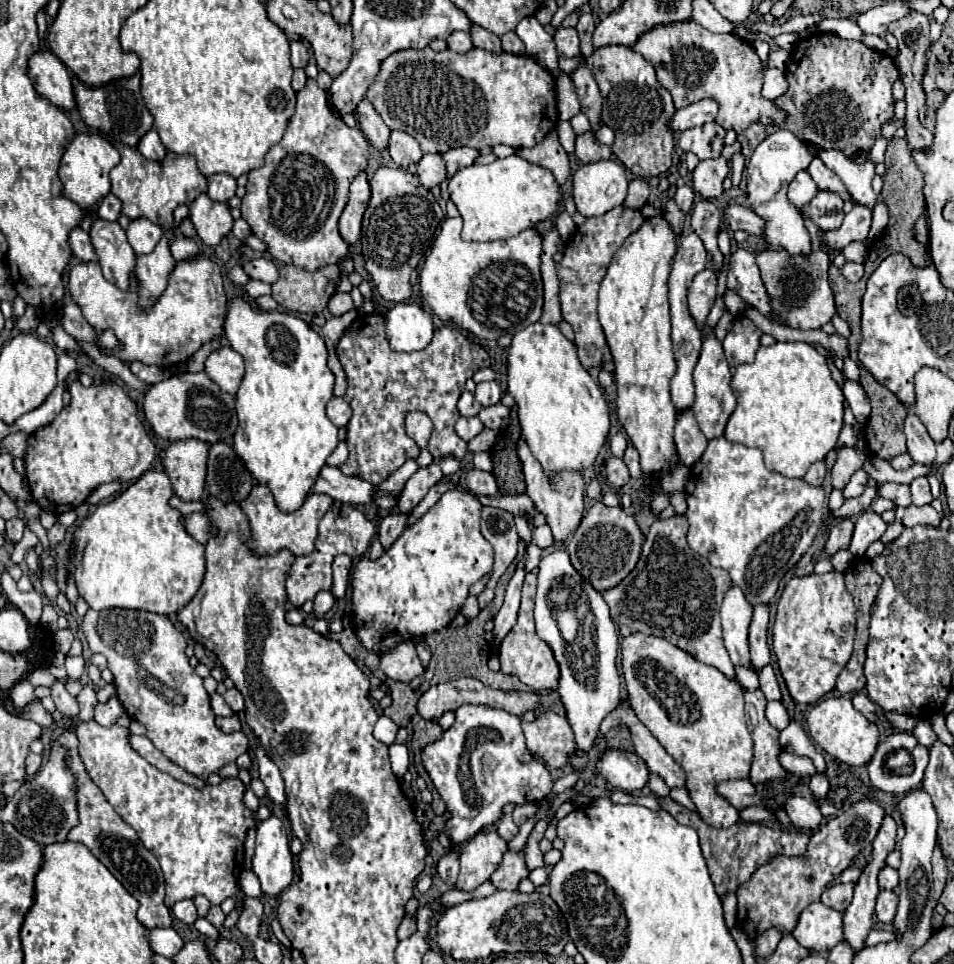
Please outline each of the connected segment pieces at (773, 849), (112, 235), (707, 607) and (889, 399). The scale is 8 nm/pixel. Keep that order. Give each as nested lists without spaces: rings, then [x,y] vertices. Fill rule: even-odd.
[[[657,798],[661,808],[665,812],[669,812],[677,822],[685,824],[685,826],[691,826],[697,830],[699,834],[699,840],[701,840],[701,850],[703,850],[703,856],[707,860],[707,868],[709,868],[709,874],[711,874],[711,880],[715,884],[715,890],[719,896],[723,896],[725,892],[729,890],[737,890],[737,886],[741,886],[737,874],[743,866],[743,882],[747,882],[751,876],[753,876],[753,870],[757,870],[757,866],[763,866],[765,862],[769,862],[769,858],[775,858],[777,854],[785,854],[785,856],[805,856],[805,850],[807,850],[807,844],[809,844],[809,832],[803,832],[803,830],[775,830],[775,828],[769,828],[769,826],[761,826],[757,822],[737,822],[725,830],[719,830],[719,828],[713,828],[713,826],[707,826],[699,814],[695,812],[689,812],[683,804],[675,802],[673,798]]]
[[[95,220],[89,234],[105,280],[113,282],[119,290],[129,290],[137,256],[127,242],[125,230],[117,222]]]
[[[685,516],[655,520],[649,534],[645,536],[643,554],[641,554],[641,560],[637,562],[635,570],[621,584],[617,584],[611,590],[605,590],[603,598],[605,598],[605,602],[607,602],[609,610],[611,610],[613,622],[619,626],[621,636],[641,632],[641,634],[665,638],[673,646],[693,654],[693,658],[697,658],[699,662],[721,670],[727,678],[737,680],[737,674],[733,670],[729,654],[727,654],[727,650],[723,646],[721,620],[719,620],[721,598],[723,598],[725,590],[731,586],[731,578],[729,578],[729,574],[725,574],[725,570],[709,566],[709,562],[705,562],[705,558],[701,558],[699,554],[695,556],[693,550],[689,550],[689,546],[687,546],[685,534],[687,534]]]
[[[859,364],[859,370],[861,370],[861,386],[863,390],[867,392],[869,396],[870,404],[873,406],[871,414],[869,416],[869,422],[865,426],[865,442],[867,442],[867,448],[869,452],[875,456],[875,458],[881,458],[881,460],[891,460],[895,458],[897,454],[905,454],[907,452],[907,446],[905,446],[905,434],[903,434],[903,418],[907,416],[907,408],[897,400],[897,396],[893,392],[889,392],[885,386],[881,386],[861,364]]]

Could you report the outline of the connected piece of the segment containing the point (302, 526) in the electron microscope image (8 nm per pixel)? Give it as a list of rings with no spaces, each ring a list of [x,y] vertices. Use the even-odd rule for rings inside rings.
[[[255,484],[253,490],[249,492],[249,496],[245,498],[245,502],[241,502],[243,512],[249,518],[249,526],[251,526],[251,538],[247,542],[249,550],[261,558],[261,556],[269,556],[269,554],[277,554],[279,550],[289,550],[293,556],[305,556],[313,552],[313,542],[317,536],[317,524],[323,518],[323,514],[327,512],[327,508],[333,504],[333,498],[329,498],[327,494],[309,494],[307,500],[303,502],[303,506],[291,514],[283,514],[275,502],[273,496],[269,492],[267,486]]]

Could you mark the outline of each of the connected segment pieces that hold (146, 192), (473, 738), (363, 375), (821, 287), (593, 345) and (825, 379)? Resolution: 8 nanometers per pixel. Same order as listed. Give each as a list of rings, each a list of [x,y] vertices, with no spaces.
[[[115,144],[115,148],[121,154],[119,166],[111,170],[111,192],[121,198],[123,202],[123,214],[129,220],[147,218],[153,224],[161,226],[163,230],[169,230],[173,226],[173,210],[181,202],[193,202],[199,194],[207,190],[205,176],[197,170],[193,156],[179,156],[173,152],[167,152],[165,160],[153,162],[147,160],[137,148]]]
[[[461,706],[455,712],[455,724],[443,732],[443,738],[423,750],[423,764],[451,814],[447,836],[453,848],[437,862],[437,874],[449,886],[455,886],[459,874],[457,844],[475,836],[481,828],[495,824],[505,804],[531,804],[553,788],[549,770],[525,748],[521,718],[489,706]]]
[[[359,314],[353,324],[345,330],[343,338],[337,344],[337,356],[341,360],[341,366],[347,374],[349,386],[345,392],[345,400],[353,408],[353,416],[347,424],[347,446],[349,446],[349,458],[339,468],[347,476],[357,476],[363,480],[369,480],[373,484],[381,484],[389,474],[393,474],[399,466],[405,464],[409,458],[417,458],[421,448],[405,434],[403,420],[409,410],[421,410],[433,420],[433,432],[427,444],[427,450],[433,458],[457,458],[461,460],[467,454],[467,442],[461,440],[455,432],[455,422],[461,414],[457,414],[457,398],[461,396],[467,378],[475,374],[479,368],[489,366],[489,354],[483,346],[473,344],[461,330],[443,326],[433,334],[433,340],[427,348],[419,352],[393,352],[389,348],[389,342],[385,338],[385,318],[381,314]]]
[[[805,218],[805,226],[811,232],[813,240],[813,252],[811,256],[795,256],[791,258],[787,252],[769,252],[761,250],[757,252],[757,264],[761,268],[761,276],[765,282],[765,288],[769,292],[773,312],[787,322],[791,328],[801,328],[801,330],[813,330],[821,328],[835,316],[835,302],[833,302],[833,292],[827,280],[827,268],[831,264],[829,256],[821,252],[821,242],[817,236],[817,224],[813,224],[811,218]]]
[[[617,206],[609,210],[609,214],[603,214],[599,218],[587,218],[577,228],[571,242],[567,242],[563,260],[557,264],[557,276],[561,282],[559,298],[561,298],[563,320],[569,322],[575,332],[577,356],[581,366],[585,368],[601,366],[603,362],[611,360],[611,352],[597,318],[597,290],[601,286],[601,278],[605,278],[605,270],[609,268],[613,254],[623,246],[629,234],[641,228],[641,222],[645,222],[643,214],[637,208],[627,208],[627,206]]]
[[[777,342],[775,346],[761,346],[757,350],[753,364],[737,366],[733,380],[733,392],[737,396],[737,408],[731,414],[725,438],[745,446],[761,448],[765,456],[765,466],[787,478],[803,478],[807,468],[827,456],[835,448],[839,430],[843,426],[843,402],[845,396],[839,384],[833,380],[831,370],[823,354],[819,354],[807,342]]]

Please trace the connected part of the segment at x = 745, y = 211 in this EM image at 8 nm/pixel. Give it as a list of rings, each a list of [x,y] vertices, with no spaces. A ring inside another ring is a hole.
[[[729,204],[723,212],[723,224],[731,230],[745,230],[747,234],[761,234],[763,220],[751,210],[741,204]]]

